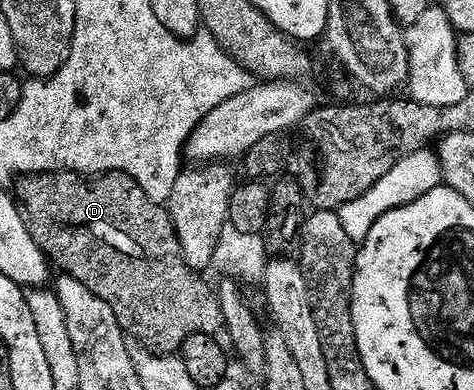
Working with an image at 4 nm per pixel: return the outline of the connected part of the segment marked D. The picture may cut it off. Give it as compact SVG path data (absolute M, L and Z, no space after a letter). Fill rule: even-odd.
M51 171L44 175L26 175L20 180L16 194L25 198L23 202L23 211L27 216L29 230L32 231L35 242L45 251L47 256L54 264L57 263L68 274L73 275L81 281L89 290L95 292L98 297L113 307L117 314L121 328L130 336L132 334L138 339L138 344L144 345L151 350L161 350L169 354L177 353L186 346L186 343L193 335L198 335L200 331L218 328L221 323L221 314L218 312L217 302L214 302L213 296L208 290L205 290L205 284L197 282L197 278L190 273L177 273L177 275L165 275L165 267L174 266L179 257L179 248L177 238L173 236L172 224L173 216L156 199L150 197L148 190L142 187L140 183L126 177L121 173L109 173L104 177L86 177L75 171Z

